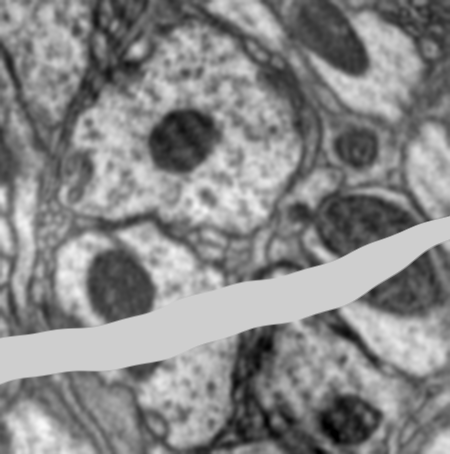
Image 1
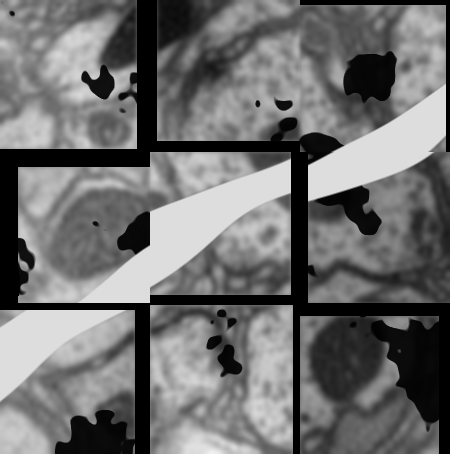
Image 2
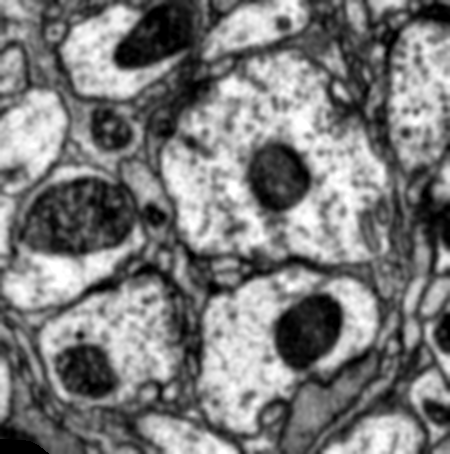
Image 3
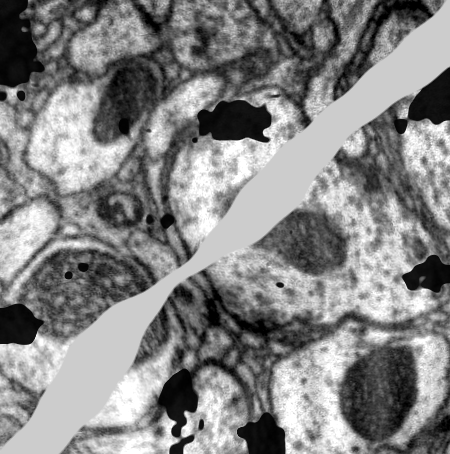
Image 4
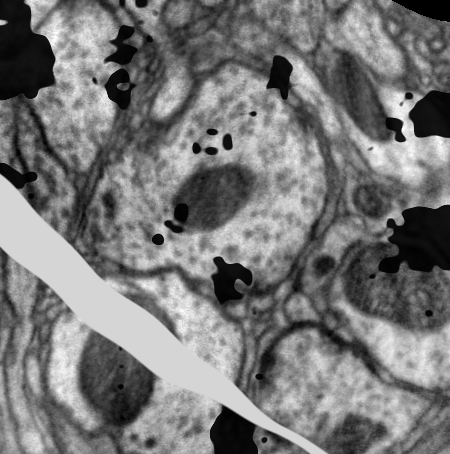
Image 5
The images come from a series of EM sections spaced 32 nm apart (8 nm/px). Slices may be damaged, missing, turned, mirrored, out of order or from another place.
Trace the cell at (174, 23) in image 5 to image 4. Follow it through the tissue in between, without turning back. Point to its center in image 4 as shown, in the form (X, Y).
(324, 34)

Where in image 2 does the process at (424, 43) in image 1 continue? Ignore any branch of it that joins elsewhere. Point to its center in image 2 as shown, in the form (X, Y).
(38, 44)

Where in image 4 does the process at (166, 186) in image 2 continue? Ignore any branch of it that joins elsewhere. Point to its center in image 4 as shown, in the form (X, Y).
(191, 305)

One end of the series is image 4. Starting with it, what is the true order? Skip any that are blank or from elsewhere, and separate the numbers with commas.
4, 5, 2, 1, 3

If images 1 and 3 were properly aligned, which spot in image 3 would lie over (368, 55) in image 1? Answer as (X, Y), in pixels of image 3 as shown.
(112, 50)

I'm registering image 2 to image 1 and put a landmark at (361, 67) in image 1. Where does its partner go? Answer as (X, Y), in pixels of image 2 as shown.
(109, 60)

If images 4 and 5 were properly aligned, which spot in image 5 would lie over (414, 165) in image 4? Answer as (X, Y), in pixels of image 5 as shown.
(103, 124)

